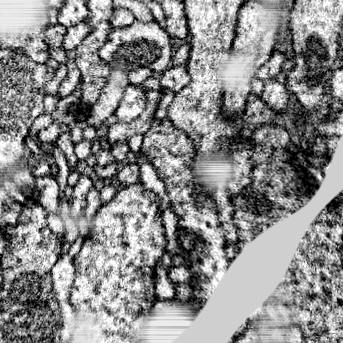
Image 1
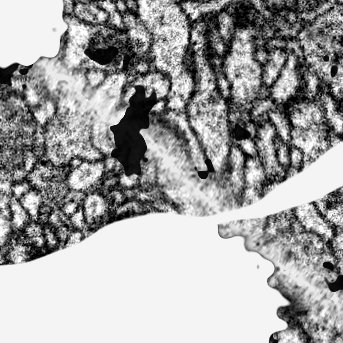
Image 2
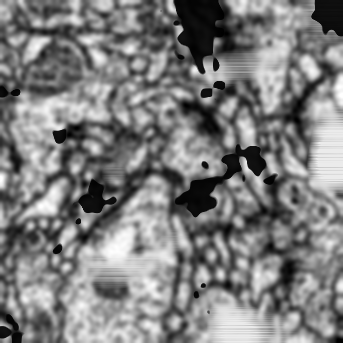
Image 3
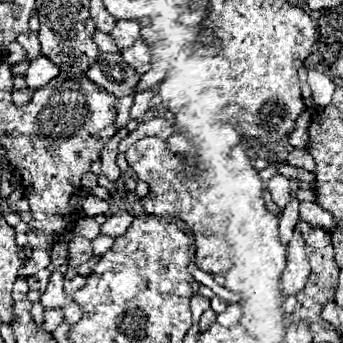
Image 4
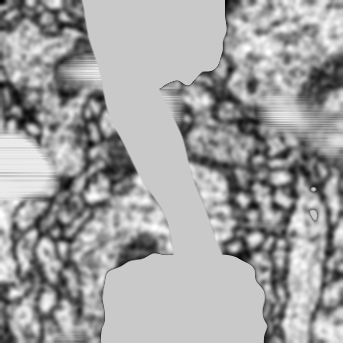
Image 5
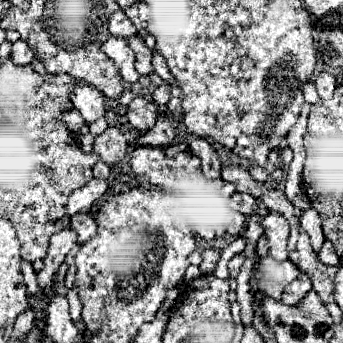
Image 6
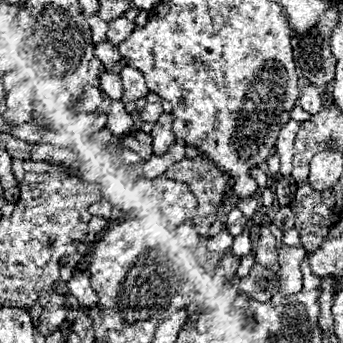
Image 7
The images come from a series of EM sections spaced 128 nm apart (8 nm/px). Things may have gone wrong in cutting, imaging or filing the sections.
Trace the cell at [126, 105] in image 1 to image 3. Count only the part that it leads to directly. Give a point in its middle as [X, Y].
[159, 60]

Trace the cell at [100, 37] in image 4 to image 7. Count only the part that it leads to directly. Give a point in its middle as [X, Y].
[108, 53]

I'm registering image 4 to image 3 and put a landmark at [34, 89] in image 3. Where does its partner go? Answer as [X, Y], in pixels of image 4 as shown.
[48, 114]

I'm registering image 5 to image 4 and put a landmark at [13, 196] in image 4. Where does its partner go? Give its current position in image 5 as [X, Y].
[23, 129]

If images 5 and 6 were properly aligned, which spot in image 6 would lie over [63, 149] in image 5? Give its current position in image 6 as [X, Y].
[56, 173]

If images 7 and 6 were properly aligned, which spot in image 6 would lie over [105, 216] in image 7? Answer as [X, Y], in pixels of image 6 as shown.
[105, 182]

